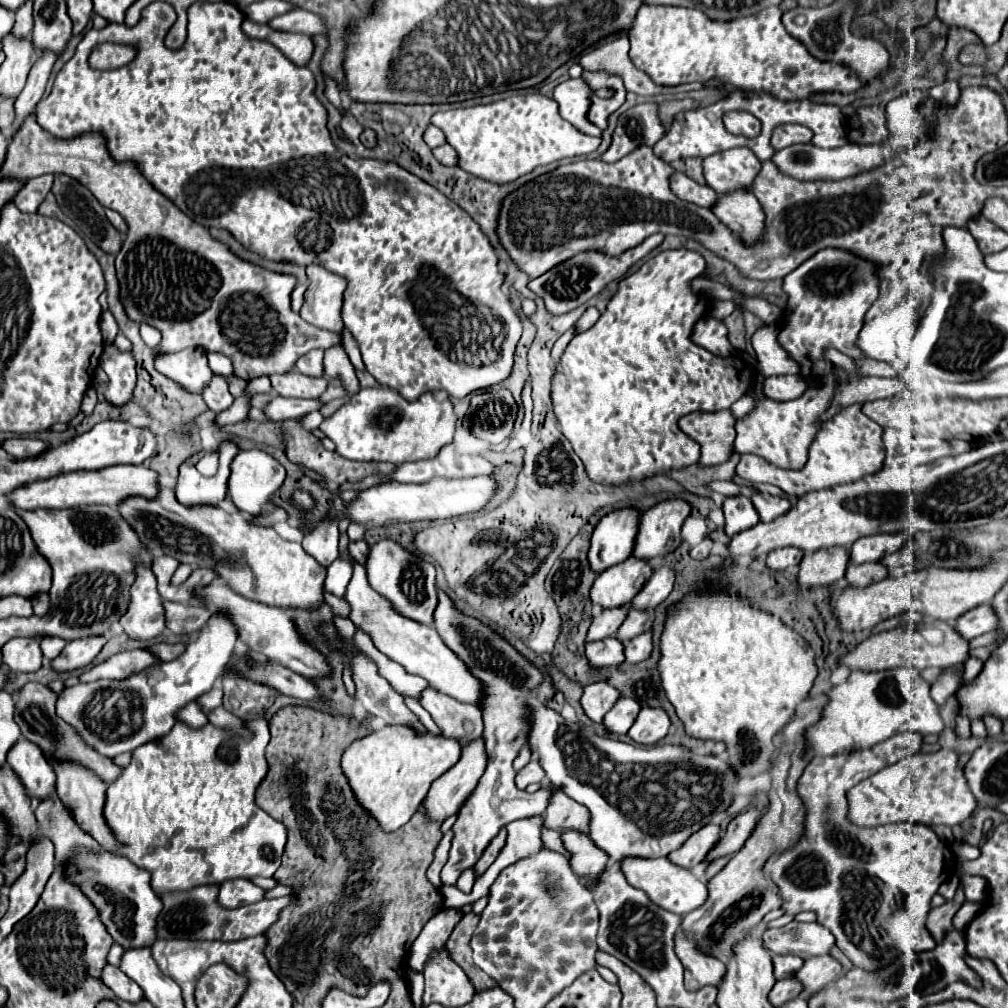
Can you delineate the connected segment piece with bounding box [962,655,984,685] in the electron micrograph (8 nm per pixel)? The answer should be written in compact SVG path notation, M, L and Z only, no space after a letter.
M970 655L964 663L964 674L962 685L968 685L975 678L977 673L980 673L983 668L984 662L977 657Z

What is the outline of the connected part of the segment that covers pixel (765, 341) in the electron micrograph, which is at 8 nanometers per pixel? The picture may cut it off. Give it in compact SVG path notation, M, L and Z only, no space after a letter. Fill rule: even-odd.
M777 325L759 327L751 335L751 347L757 355L757 367L761 361L761 373L765 377L777 373L799 373L799 365L777 343Z

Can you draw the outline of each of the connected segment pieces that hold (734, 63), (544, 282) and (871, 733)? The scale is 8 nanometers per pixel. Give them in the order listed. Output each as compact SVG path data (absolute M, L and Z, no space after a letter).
M643 5L629 29L631 51L629 59L639 69L645 71L657 85L681 85L681 83L709 83L711 79L719 79L723 85L733 85L745 91L759 91L771 93L779 99L807 99L811 93L817 91L841 91L851 93L863 87L865 83L859 81L847 67L839 63L827 63L815 59L801 41L789 37L781 23L781 9L767 7L757 15L733 19L731 23L721 23L709 19L703 11L687 9L687 7L669 7L669 5Z
M655 233L649 239L645 239L643 243L639 243L637 247L631 247L629 251L623 251L621 255L605 255L605 253L599 253L599 251L581 251L573 259L567 259L565 263L559 263L557 267L549 269L545 275L529 281L529 289L535 291L539 297L543 297L543 301L545 301L545 305L547 305L547 309L551 313L555 313L555 315L567 313L567 311L571 311L571 309L587 303L607 283L623 277L633 263L637 263L639 259L643 259L661 241L663 241L663 235Z
M885 669L885 671L853 671L845 683L827 691L821 719L805 729L807 755L839 755L851 749L873 747L897 733L915 731L921 735L941 733L943 721L929 695L929 683L917 669Z

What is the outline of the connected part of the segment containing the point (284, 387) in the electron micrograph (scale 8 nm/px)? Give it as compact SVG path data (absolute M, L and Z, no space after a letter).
M297 369L285 375L273 375L271 387L281 397L303 397L303 399L319 399L327 389L325 377L307 377Z

